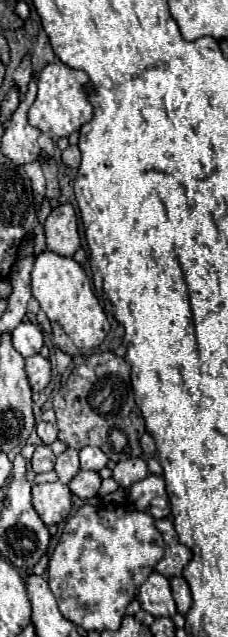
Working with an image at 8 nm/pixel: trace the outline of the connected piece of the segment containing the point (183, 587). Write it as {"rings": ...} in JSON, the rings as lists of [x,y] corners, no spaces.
{"rings":[[[171,577],[171,591],[173,591],[173,597],[175,597],[175,603],[177,603],[177,613],[185,615],[191,607],[191,591],[189,591],[189,585],[183,577]]]}

